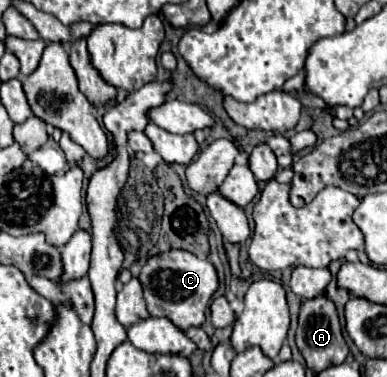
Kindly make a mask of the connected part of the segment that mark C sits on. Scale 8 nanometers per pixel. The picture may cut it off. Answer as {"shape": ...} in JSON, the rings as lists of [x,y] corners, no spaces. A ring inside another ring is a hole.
{"shape":[[[170,250],[152,256],[144,264],[138,278],[144,288],[144,300],[148,304],[150,316],[164,316],[184,332],[192,326],[202,326],[206,320],[208,302],[218,290],[218,274],[212,262],[196,258],[188,250]]]}

